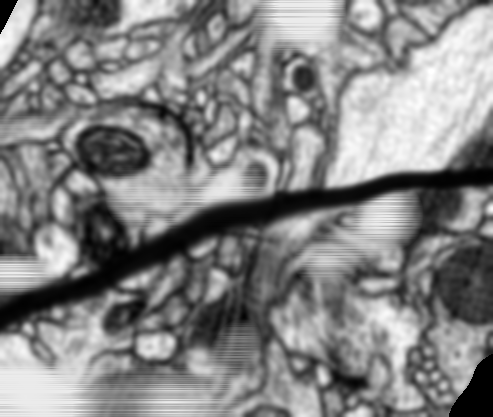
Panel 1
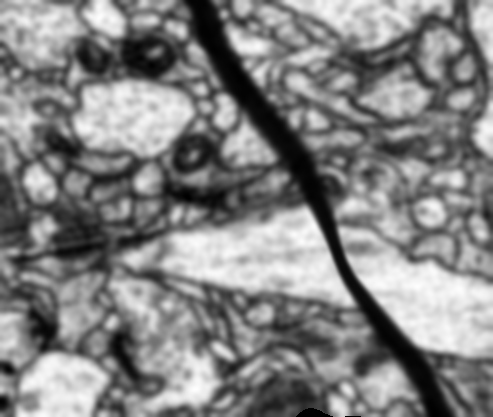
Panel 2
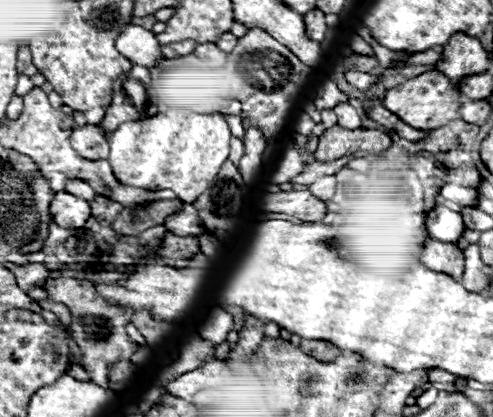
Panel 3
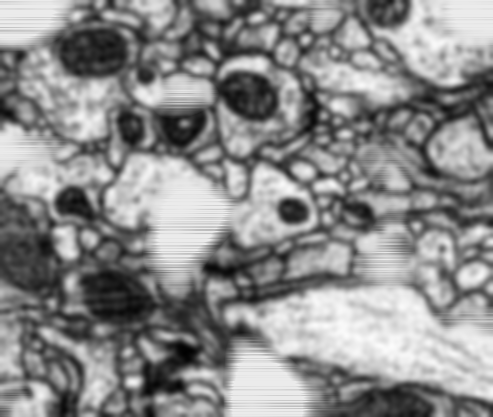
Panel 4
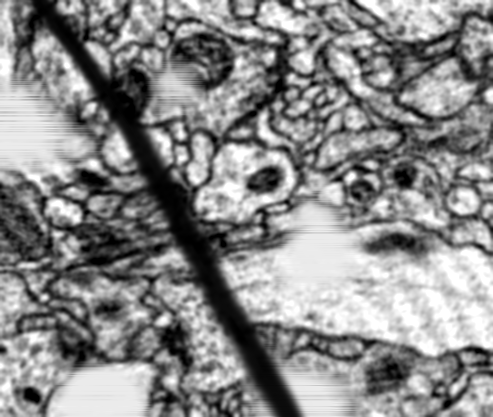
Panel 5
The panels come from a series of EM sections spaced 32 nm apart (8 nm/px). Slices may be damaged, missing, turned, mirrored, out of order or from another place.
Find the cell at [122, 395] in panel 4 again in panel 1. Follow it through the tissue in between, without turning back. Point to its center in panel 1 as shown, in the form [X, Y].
[335, 401]

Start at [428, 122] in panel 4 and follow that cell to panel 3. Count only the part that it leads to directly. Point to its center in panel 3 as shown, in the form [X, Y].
[359, 80]

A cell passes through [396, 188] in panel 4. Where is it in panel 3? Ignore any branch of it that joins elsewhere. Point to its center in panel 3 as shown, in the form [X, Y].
[347, 116]

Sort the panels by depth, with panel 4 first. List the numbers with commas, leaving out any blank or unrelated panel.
4, 1, 2, 5, 3

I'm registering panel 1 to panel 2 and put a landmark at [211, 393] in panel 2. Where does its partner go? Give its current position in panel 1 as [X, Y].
[410, 324]

